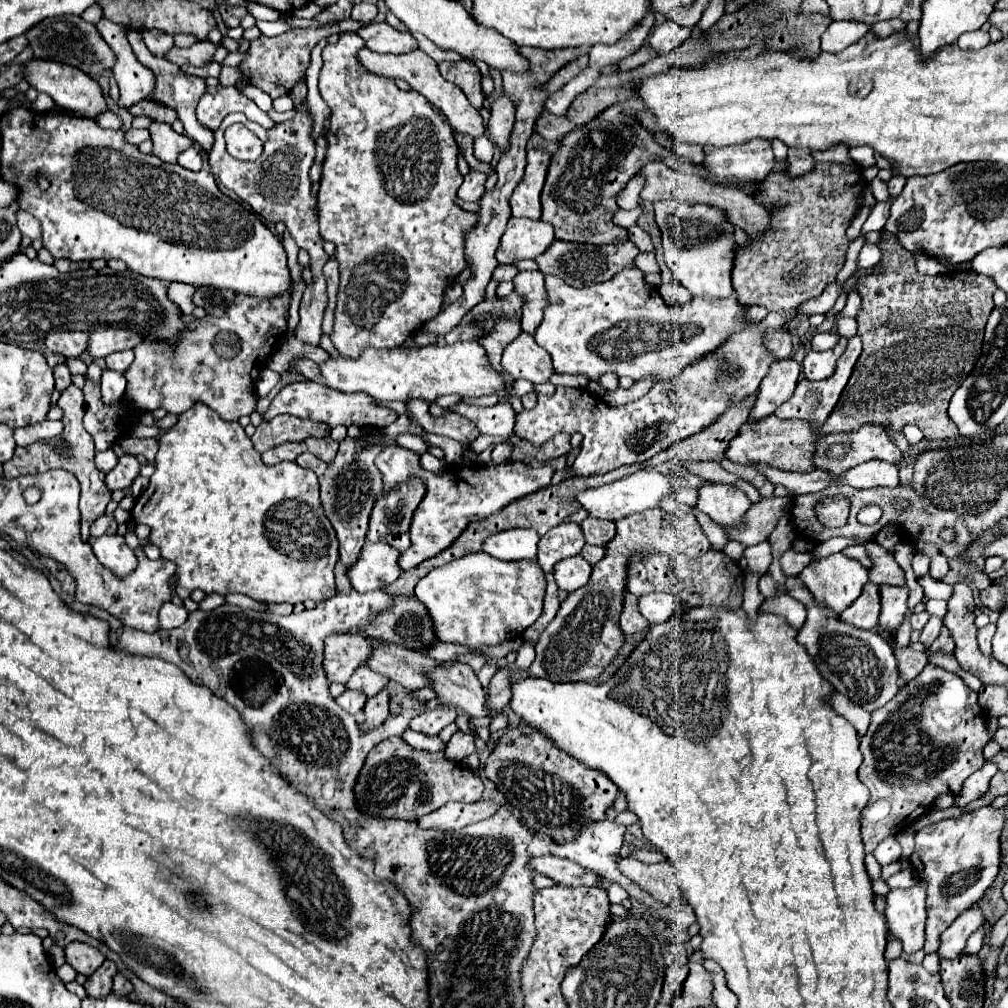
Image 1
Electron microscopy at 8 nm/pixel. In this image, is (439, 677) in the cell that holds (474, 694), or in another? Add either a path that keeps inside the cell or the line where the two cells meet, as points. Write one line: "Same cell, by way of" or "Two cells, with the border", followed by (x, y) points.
Same cell, by way of (460, 691)

